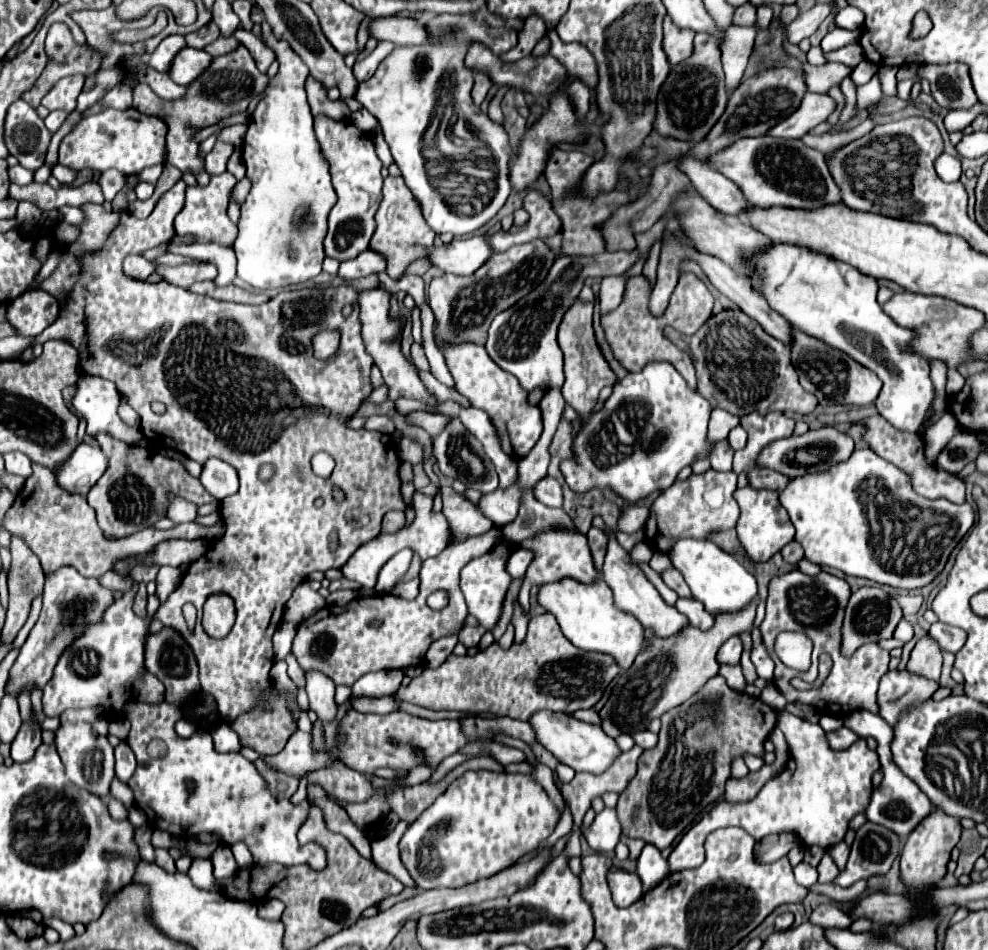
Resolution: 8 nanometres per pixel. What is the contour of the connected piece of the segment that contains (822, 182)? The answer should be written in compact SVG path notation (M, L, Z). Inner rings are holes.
M773 136L741 138L739 142L733 142L729 150L721 150L715 158L709 158L709 164L731 178L731 182L743 190L745 198L761 208L817 208L841 202L841 192L829 174L823 154L805 146L801 140L781 140Z

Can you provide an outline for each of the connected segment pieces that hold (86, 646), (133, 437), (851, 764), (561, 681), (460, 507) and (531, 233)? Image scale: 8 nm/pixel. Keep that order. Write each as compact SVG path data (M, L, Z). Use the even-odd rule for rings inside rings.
M137 582L131 584L127 592L111 606L107 606L103 618L95 626L85 626L81 638L61 654L51 682L43 688L43 710L47 716L61 716L69 708L89 708L105 706L113 718L123 718L123 706L133 698L129 692L131 682L143 672L143 636L149 628L151 616L159 608L159 598L149 596L147 618L135 616L131 610L137 594Z
M83 374L79 378L79 392L73 398L73 406L87 418L89 436L107 432L123 442L139 442L145 438L139 426L127 426L117 416L119 392L113 382Z
M787 710L779 712L779 718L777 718L777 728L785 734L785 740L789 744L789 762L785 766L785 770L781 774L777 774L775 778L771 778L763 788L761 792L749 800L749 802L741 802L741 804L731 804L727 800L721 800L717 802L709 814L705 814L681 840L679 844L671 850L667 862L669 862L669 870L671 872L681 872L681 870L687 870L687 868L697 868L703 860L705 860L705 850L703 850L703 842L705 842L705 836L717 828L727 828L727 826L741 826L747 834L751 834L755 840L763 840L765 836L769 834L781 834L781 832L787 832L787 834L795 834L801 842L803 848L809 848L809 846L819 846L823 850L831 848L833 844L841 842L847 828L849 828L849 822L853 816L857 814L863 814L863 810L867 810L867 802L871 802L871 790L873 790L873 784L871 784L871 776L875 774L875 770L879 768L879 758L877 758L877 752L869 750L865 746L865 740L857 740L851 748L847 750L831 750L829 742L827 742L827 734L825 730L819 726L819 724L813 724L805 718L799 718Z
M545 612L529 620L529 630L521 644L513 642L511 648L503 650L495 642L473 656L451 654L439 668L425 668L409 686L401 686L397 696L429 710L489 712L527 720L537 710L573 714L581 708L593 708L619 670L619 664L609 654L587 652L573 646L563 636L557 620Z
M437 465L434 466L434 472L440 480L439 496L443 500L443 514L451 526L451 534L455 534L455 538L451 538L449 544L457 544L457 542L467 540L469 536L479 536L479 534L489 532L493 528L493 522L489 518L485 518L475 508L473 502L465 500L461 494L453 492L451 484L440 473Z
M529 190L525 198L525 210L529 212L529 220L525 226L511 228L507 232L497 232L493 236L487 236L487 242L491 242L491 248L497 252L503 252L515 244L531 242L535 238L553 236L561 228L559 216L553 212L551 204L535 190Z

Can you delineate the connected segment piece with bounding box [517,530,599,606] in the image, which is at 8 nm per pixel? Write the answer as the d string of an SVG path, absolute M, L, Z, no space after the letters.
M543 530L543 534L537 534L535 538L527 538L527 542L519 542L517 548L523 550L531 550L533 552L533 560L527 568L521 592L519 592L519 602L523 606L529 604L529 590L535 584L543 584L543 582L557 582L565 576L571 576L579 582L593 582L599 572L593 566L593 558L587 546L587 538L579 532L569 532L569 530Z

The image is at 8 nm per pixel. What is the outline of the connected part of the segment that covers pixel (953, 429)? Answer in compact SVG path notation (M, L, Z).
M945 414L939 422L927 426L925 432L925 446L927 446L927 458L931 458L931 462L937 462L937 456L941 454L941 450L949 444L949 440L961 432L959 422L953 418L953 414Z

